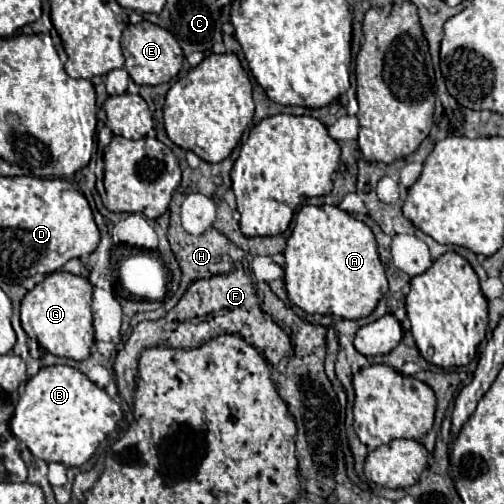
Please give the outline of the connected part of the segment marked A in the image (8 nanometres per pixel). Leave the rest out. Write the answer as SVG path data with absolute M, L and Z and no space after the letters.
M304 206L294 220L292 236L286 242L284 250L286 268L284 268L284 286L292 304L310 314L332 314L348 320L358 320L370 316L380 298L388 292L388 280L382 268L382 262L376 252L376 240L372 230L356 220L352 214L340 210L338 206Z

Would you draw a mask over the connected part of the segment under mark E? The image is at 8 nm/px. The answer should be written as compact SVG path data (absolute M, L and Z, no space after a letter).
M152 22L128 24L124 30L122 48L124 48L124 58L126 58L124 68L128 70L130 78L140 86L156 86L156 84L170 82L172 78L178 76L178 72L182 70L182 64L184 64L184 54L182 54L180 44L176 42L176 38L168 30L164 30Z

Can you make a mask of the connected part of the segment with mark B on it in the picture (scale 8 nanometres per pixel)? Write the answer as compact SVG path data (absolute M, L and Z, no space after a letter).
M46 366L28 380L26 390L16 404L10 428L36 458L78 468L90 460L94 450L120 420L120 406L80 370L72 366Z

